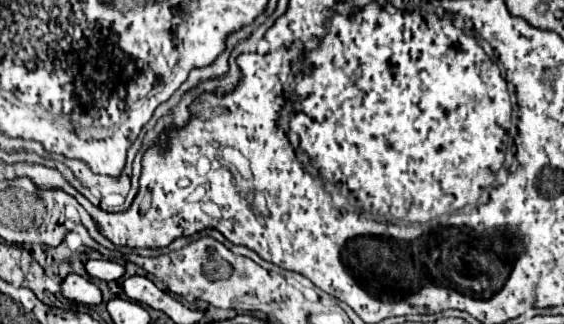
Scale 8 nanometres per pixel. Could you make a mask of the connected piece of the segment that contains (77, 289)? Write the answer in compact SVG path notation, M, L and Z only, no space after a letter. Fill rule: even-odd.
M67 275L61 283L61 295L69 301L83 303L83 305L99 305L101 303L101 291L85 277L79 275Z

